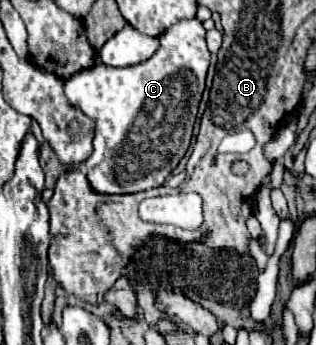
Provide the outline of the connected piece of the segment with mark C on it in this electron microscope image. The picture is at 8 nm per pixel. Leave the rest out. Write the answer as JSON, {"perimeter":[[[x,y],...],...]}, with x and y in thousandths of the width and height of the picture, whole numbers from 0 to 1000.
{"perimeter":[[[570,58],[506,104],[506,139],[475,174],[405,197],[348,197],[316,186],[215,226],[203,249],[215,301],[297,348],[297,441],[272,464],[272,510],[304,557],[399,562],[506,539],[589,446],[665,186],[646,99],[652,87],[633,58]]]}

